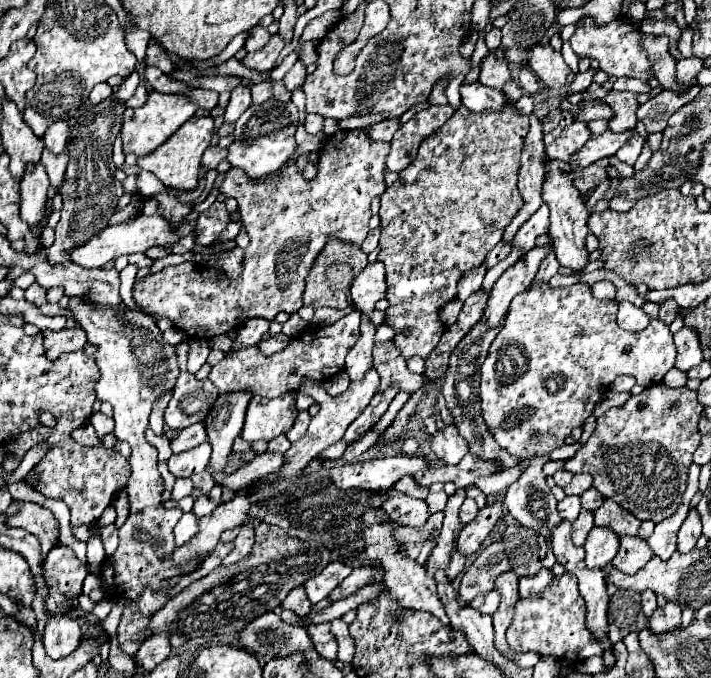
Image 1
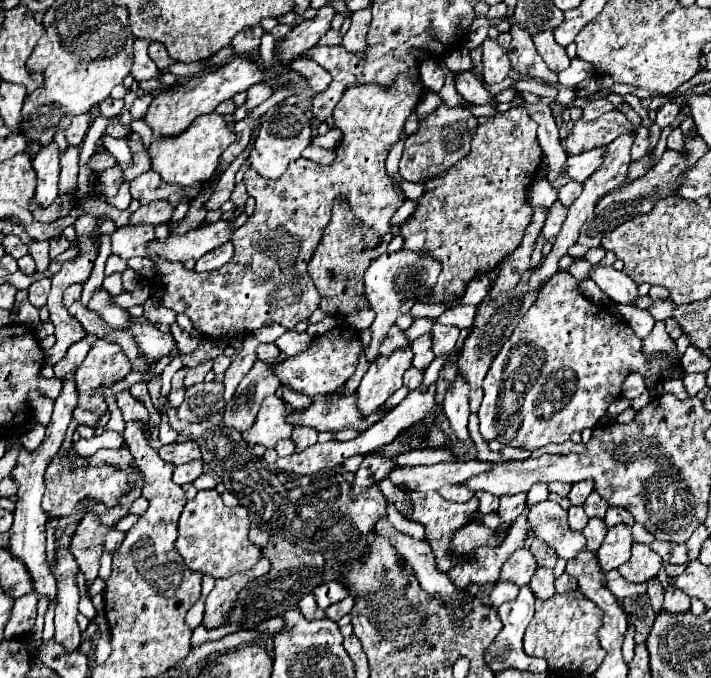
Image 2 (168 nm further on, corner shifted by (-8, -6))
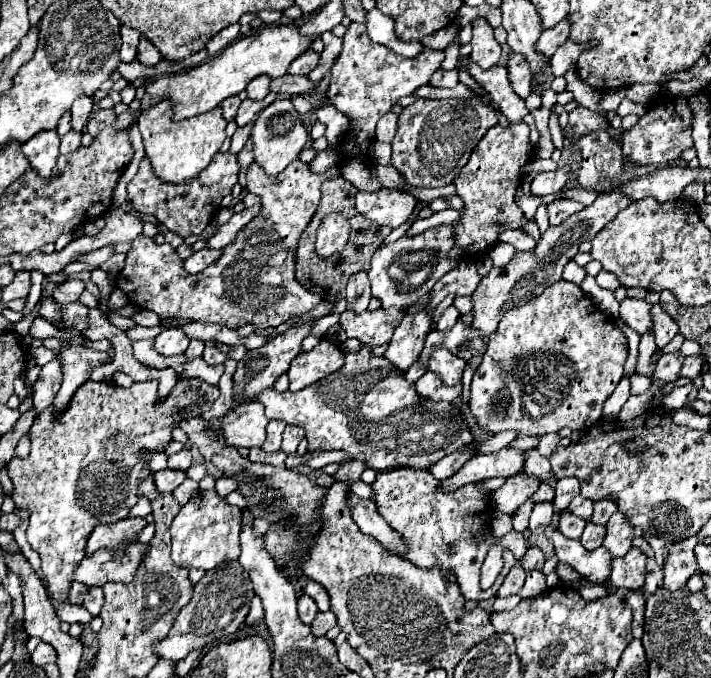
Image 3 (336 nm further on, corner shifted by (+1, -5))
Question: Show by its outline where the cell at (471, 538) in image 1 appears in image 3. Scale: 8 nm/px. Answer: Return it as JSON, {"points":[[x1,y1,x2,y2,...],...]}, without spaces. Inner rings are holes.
{"points":[[516,474,512,478,506,478,504,486,500,486,494,494,492,494,492,506,496,510,510,510,510,516,518,510,518,506,522,506,538,488,540,480,536,480,536,476,524,476,524,474]]}

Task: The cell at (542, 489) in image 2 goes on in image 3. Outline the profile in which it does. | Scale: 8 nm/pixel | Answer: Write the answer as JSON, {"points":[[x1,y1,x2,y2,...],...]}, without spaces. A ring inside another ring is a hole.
{"points":[[528,500,528,502,524,502,524,504,516,510,516,514,512,516,512,520,514,520,514,530,524,532,524,530,528,528,528,518,530,518,532,508,534,508,534,502]]}

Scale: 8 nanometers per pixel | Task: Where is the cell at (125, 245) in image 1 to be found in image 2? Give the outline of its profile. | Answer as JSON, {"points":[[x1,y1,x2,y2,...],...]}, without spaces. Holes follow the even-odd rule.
{"points":[[217,221,205,227,197,227,185,235,169,235,165,243,153,241,149,243,149,249,169,261,199,259,205,253,231,241,231,235,233,227,227,221]]}

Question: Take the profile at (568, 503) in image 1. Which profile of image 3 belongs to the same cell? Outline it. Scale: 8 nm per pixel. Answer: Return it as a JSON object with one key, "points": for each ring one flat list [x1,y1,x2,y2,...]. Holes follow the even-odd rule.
{"points":[[564,510,560,514,560,526,558,528,566,538,580,538,584,526,586,526,586,522,582,518,576,518,574,514,568,514,568,510]]}

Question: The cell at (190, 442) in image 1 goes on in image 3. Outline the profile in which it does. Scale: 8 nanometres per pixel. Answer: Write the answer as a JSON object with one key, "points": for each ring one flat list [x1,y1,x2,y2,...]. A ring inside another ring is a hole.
{"points":[[184,448,184,450,168,456,168,468,172,468,172,470,188,470,190,468,190,460,192,460,190,450]]}

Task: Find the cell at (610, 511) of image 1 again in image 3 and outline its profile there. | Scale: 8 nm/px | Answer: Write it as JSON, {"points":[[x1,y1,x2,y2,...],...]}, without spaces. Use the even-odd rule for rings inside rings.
{"points":[[600,500,600,502,594,504,594,514,592,514,590,520,592,520,594,524,602,524,602,526,604,526,616,510,618,510,616,502,612,502,612,500]]}

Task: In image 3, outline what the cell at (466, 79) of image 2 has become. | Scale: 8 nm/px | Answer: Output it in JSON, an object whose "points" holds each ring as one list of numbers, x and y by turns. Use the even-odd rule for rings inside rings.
{"points":[[436,70,436,74,432,74,430,84,438,86,438,88,454,88,458,84,458,72,456,70]]}

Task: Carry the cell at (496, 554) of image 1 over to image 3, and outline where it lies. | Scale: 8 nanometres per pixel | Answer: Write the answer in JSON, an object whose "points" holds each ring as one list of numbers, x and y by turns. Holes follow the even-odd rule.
{"points":[[528,548,526,554,520,558,520,562,524,562,524,570,542,570,544,566,544,554,538,548]]}

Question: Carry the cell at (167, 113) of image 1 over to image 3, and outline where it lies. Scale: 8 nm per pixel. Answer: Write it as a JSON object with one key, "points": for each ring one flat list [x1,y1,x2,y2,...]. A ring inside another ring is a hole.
{"points":[[294,24,288,26,266,26,260,32,254,32,246,38,236,40,234,44,230,44,226,50,222,50,218,56,210,58,208,62,190,68,182,74,174,74,174,76,162,76,154,82,148,82,144,86,146,94,150,98,162,98,168,104,172,104,172,120,184,120,202,112,208,112,212,108,216,108,224,98,240,94,246,84,256,78,256,76,284,76,288,72,290,62,300,56,304,50,308,50,312,44,312,38,304,38,298,34,298,28]]}

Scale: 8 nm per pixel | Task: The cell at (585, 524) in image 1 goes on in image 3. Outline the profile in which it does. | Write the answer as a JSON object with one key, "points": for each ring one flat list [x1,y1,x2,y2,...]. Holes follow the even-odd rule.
{"points":[[586,522,586,528,584,528,584,534,582,534,582,544,586,546,586,550,596,550,598,546,602,546,602,540,606,536,606,528,604,526,598,526,594,522]]}

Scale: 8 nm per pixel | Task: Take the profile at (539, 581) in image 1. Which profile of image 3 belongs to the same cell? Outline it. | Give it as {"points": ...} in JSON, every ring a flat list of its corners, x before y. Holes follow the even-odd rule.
{"points":[[532,570,528,572,528,578,524,582,524,586,520,588,520,596,522,598,536,598,540,594,544,594,548,590,546,586,546,576,542,570]]}

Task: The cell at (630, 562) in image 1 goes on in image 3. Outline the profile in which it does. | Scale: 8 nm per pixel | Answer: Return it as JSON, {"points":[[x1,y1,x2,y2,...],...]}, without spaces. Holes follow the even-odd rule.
{"points":[[630,548,626,556,612,560,610,584,614,588,640,590,646,576,646,556,638,548]]}

